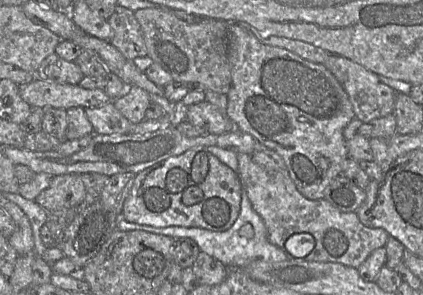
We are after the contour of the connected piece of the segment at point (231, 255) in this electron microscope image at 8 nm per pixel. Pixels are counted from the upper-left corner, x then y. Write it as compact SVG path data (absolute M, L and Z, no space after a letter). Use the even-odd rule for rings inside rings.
M242 190L240 213L234 224L226 231L215 232L204 228L197 227L181 227L181 226L169 226L169 227L154 227L149 225L141 225L138 223L132 223L127 220L119 218L118 229L121 231L146 231L154 234L161 234L170 236L173 239L190 238L196 242L201 252L204 252L211 257L222 262L227 268L240 268L241 266L256 260L264 260L268 262L282 262L288 259L287 253L271 244L268 240L268 233L263 219L253 209L251 202L244 190ZM249 223L254 230L254 236L251 239L242 237L239 234L240 228Z

